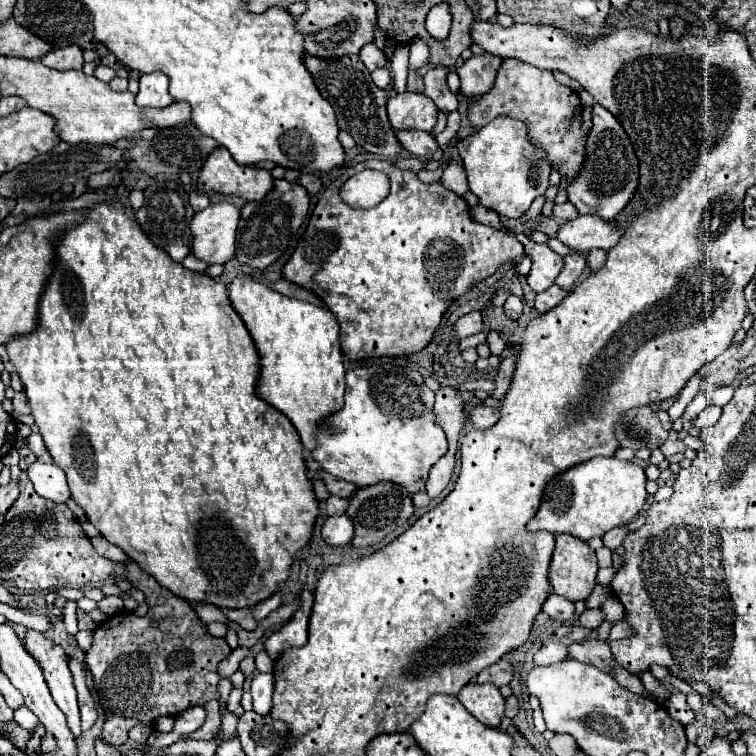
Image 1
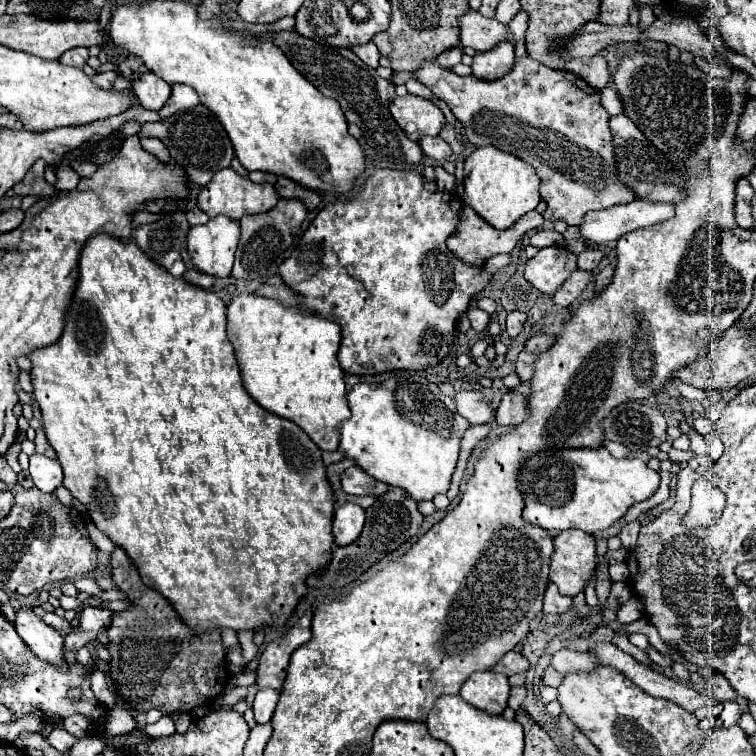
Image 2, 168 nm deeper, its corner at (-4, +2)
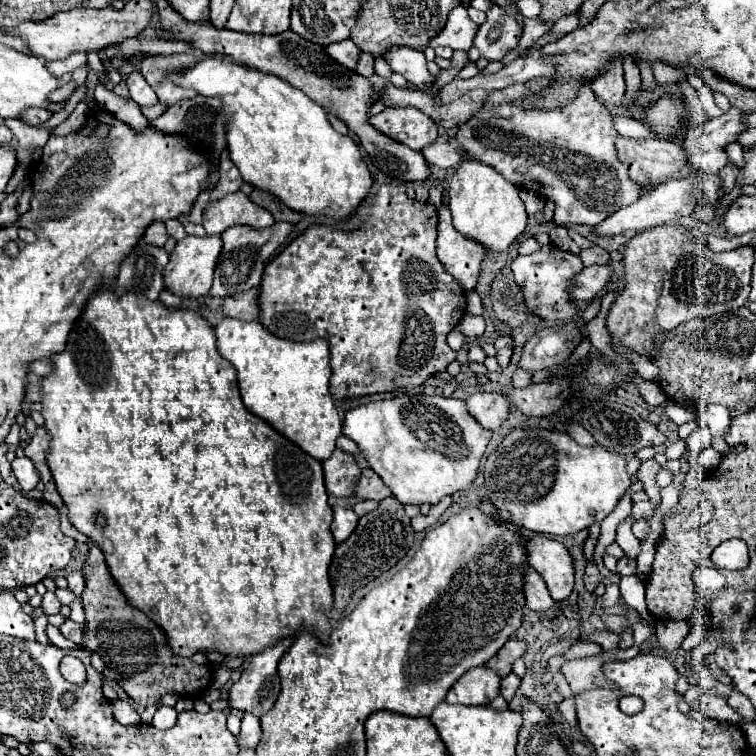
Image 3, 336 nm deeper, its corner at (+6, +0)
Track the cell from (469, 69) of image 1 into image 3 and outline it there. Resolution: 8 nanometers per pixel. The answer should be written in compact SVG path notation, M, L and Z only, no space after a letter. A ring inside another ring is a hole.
M494 2L486 12L486 22L474 36L474 46L488 60L502 60L510 50L518 46L522 32L524 16L520 12L510 14Z

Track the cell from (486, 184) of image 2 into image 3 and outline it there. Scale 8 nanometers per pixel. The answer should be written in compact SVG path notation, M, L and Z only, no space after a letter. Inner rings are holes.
M476 160L464 162L450 180L448 206L452 214L452 224L460 234L482 244L486 250L502 252L524 232L528 222L524 202L518 194L520 190L490 166Z

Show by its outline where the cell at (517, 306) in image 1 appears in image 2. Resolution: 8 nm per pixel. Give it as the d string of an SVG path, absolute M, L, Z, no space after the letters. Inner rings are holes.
M508 312L508 318L506 318L506 332L510 338L516 338L524 326L524 320L526 320L526 314L524 312Z

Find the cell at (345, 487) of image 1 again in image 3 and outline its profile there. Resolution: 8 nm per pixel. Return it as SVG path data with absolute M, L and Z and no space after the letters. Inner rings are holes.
M370 468L362 470L362 476L360 476L356 488L358 488L356 498L360 498L360 500L376 500L376 502L380 502L380 500L392 496L390 488Z

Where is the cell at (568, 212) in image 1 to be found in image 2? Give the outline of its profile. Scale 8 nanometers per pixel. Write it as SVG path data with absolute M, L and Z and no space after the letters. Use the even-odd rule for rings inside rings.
M528 54L518 58L504 78L494 82L458 76L436 62L424 64L414 76L450 106L474 146L492 144L536 168L542 180L540 194L548 204L544 212L548 220L560 218L578 226L590 210L604 210L634 200L634 194L616 174L608 112L600 106L598 90L584 84L578 76L552 70Z

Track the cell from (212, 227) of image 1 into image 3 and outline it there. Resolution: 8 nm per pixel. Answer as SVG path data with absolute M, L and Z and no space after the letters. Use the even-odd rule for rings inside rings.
M186 236L184 240L180 240L176 244L174 252L170 254L170 262L166 264L164 288L180 298L206 296L212 286L212 276L214 276L214 268L216 268L216 260L218 260L220 250L222 250L220 236L204 236L204 238Z

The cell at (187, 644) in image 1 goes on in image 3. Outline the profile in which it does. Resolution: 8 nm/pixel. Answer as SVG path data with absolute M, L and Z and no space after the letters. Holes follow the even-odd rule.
M90 546L88 558L84 562L86 588L82 592L82 604L86 614L86 628L82 638L82 648L100 654L104 664L118 676L118 684L126 694L140 706L158 704L160 696L166 692L186 696L204 690L212 682L206 654L194 654L192 658L176 656L166 644L164 632L140 610L134 610L120 588L112 580L104 554L98 546Z

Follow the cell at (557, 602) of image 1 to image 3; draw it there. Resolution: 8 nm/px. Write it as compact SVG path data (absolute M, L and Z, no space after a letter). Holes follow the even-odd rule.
M526 566L526 578L524 578L524 598L526 598L526 606L530 610L548 610L552 608L554 600L548 594L548 588L544 584L544 580L540 578L540 574L536 574L530 566Z

